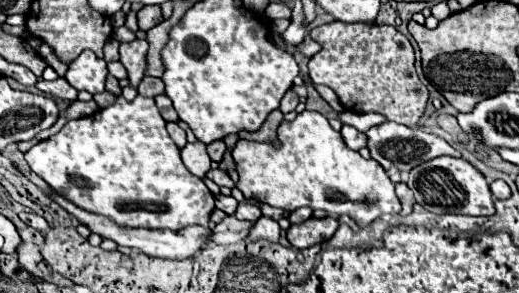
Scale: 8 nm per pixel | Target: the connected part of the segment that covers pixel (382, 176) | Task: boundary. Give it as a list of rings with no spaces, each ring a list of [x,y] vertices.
[[[303,111],[293,121],[281,121],[277,135],[281,141],[279,149],[271,147],[269,143],[257,143],[247,139],[239,139],[235,143],[231,155],[237,163],[239,173],[237,187],[243,191],[245,197],[255,197],[263,203],[269,203],[271,207],[279,207],[285,211],[309,207],[333,215],[351,215],[359,227],[367,227],[385,213],[397,215],[401,211],[401,203],[395,195],[395,183],[389,179],[387,171],[377,161],[363,159],[357,151],[349,149],[341,133],[337,133],[321,113]]]

